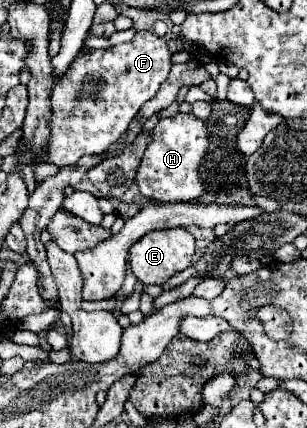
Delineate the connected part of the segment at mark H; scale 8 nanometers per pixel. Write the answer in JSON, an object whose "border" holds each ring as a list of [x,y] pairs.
{"border":[[[178,113],[170,119],[160,119],[152,131],[152,139],[142,155],[142,163],[136,169],[136,185],[146,199],[160,203],[174,201],[192,201],[202,197],[206,189],[206,181],[200,177],[200,163],[210,151],[210,133],[206,123],[200,121],[194,113]]]}

